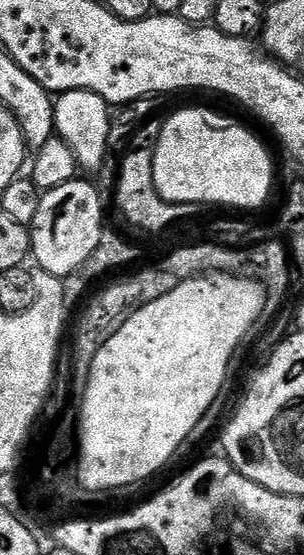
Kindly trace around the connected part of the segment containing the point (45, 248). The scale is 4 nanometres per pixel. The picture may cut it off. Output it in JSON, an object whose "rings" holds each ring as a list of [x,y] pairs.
{"rings":[[[84,178],[42,191],[39,214],[35,214],[35,222],[31,225],[31,256],[34,261],[37,259],[36,267],[50,276],[70,276],[99,246],[104,220],[101,196],[96,186],[88,184]]]}

